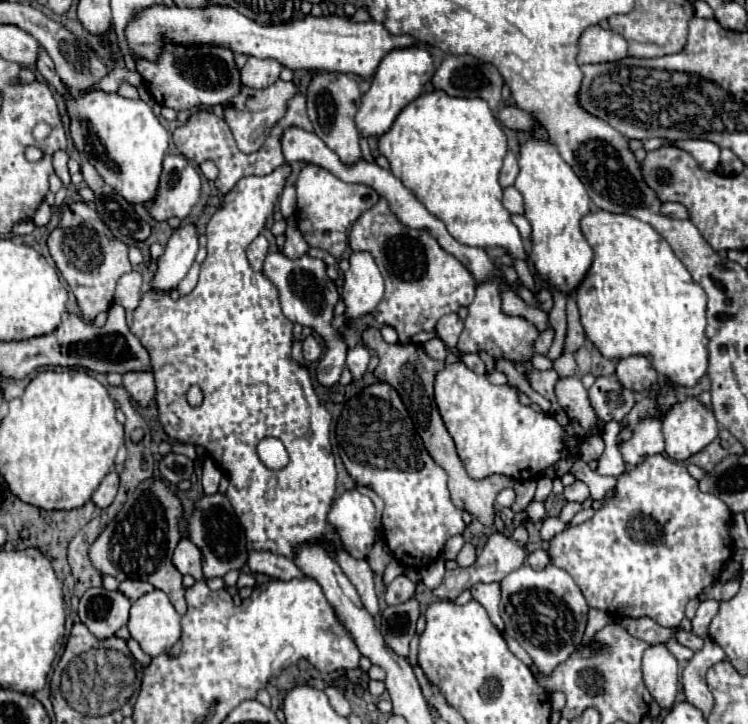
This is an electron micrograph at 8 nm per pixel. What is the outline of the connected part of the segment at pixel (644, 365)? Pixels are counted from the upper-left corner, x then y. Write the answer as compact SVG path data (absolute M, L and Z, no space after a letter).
M628 356L618 360L616 376L620 384L632 392L648 392L658 382L658 374L644 356Z

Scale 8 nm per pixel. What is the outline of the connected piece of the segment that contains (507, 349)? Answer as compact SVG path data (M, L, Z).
M490 280L476 288L476 298L468 306L468 318L464 324L464 330L458 340L458 352L488 352L494 358L506 358L512 362L528 362L534 356L534 342L540 336L540 332L526 322L524 318L512 318L506 316L500 310L500 282Z

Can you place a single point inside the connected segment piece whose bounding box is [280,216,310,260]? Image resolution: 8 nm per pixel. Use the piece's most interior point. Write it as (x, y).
(295, 246)

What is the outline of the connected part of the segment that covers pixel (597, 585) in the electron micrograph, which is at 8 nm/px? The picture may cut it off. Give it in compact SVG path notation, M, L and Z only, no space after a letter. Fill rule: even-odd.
M654 454L618 478L614 496L606 500L590 520L556 534L550 540L548 554L554 566L574 578L588 606L616 618L648 616L660 626L678 628L686 602L710 586L732 556L730 522L732 512L728 506L714 494L700 492L698 482L688 474L684 464Z

